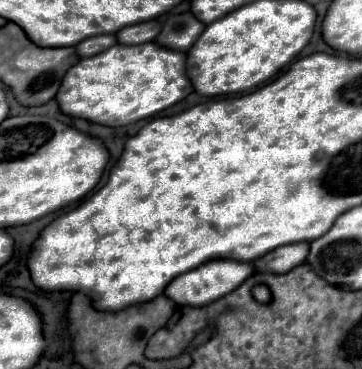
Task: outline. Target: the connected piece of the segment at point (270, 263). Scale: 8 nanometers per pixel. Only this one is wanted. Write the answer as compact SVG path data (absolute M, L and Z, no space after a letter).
M291 243L291 245L277 247L255 261L255 271L287 273L299 263L305 263L307 249L309 249L309 243Z

